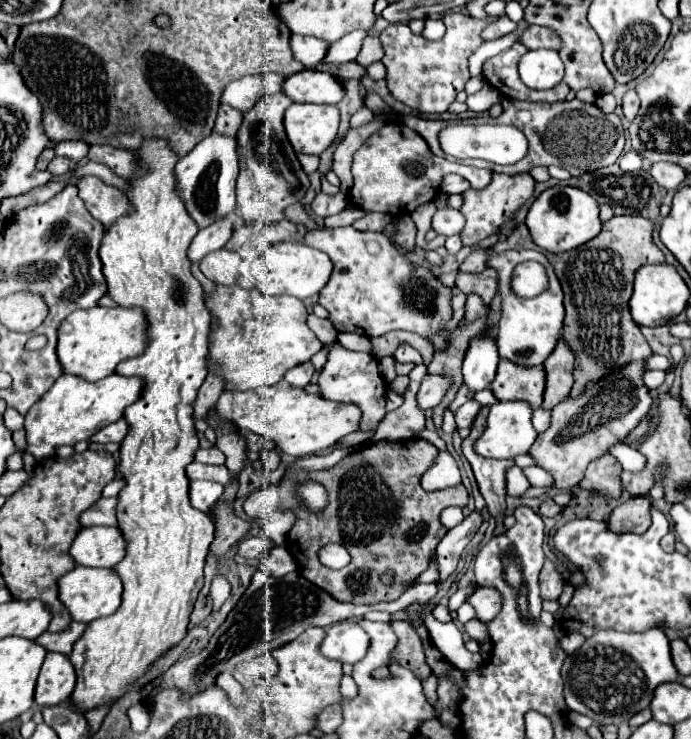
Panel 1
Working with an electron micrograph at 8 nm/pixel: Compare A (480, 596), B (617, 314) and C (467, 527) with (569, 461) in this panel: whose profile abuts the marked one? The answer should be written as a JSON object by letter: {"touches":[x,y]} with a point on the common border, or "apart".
{"A":"apart","B":{"touches":[605,375]},"C":"apart"}

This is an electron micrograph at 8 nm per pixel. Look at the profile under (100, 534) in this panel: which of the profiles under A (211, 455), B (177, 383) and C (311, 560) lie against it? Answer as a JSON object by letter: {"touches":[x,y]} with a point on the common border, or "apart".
{"A":"apart","B":{"touches":[125,545]},"C":"apart"}

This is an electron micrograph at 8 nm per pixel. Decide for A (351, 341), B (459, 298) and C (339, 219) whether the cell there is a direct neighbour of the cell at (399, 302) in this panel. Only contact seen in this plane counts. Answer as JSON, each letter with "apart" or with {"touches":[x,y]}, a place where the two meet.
{"A":{"touches":[355,332]},"B":{"touches":[451,312]},"C":{"touches":[338,226]}}

